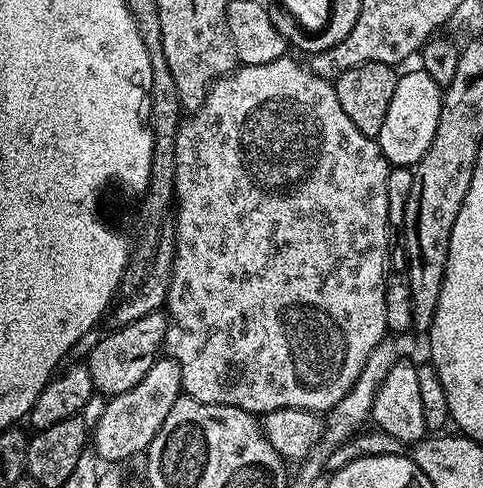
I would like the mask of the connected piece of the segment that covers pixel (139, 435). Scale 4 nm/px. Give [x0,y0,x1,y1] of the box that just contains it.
[90,357,180,465]

